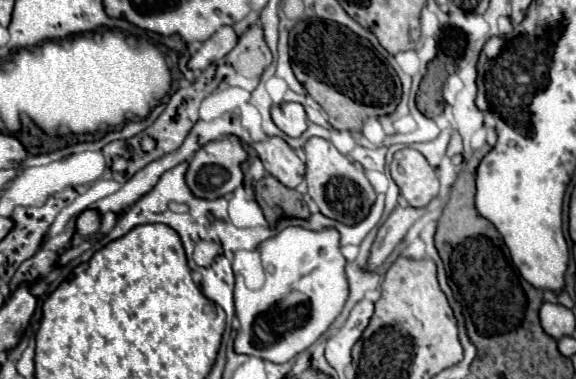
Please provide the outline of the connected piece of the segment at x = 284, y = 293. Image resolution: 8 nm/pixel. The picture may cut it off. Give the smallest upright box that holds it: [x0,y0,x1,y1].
[234,227,348,363]

